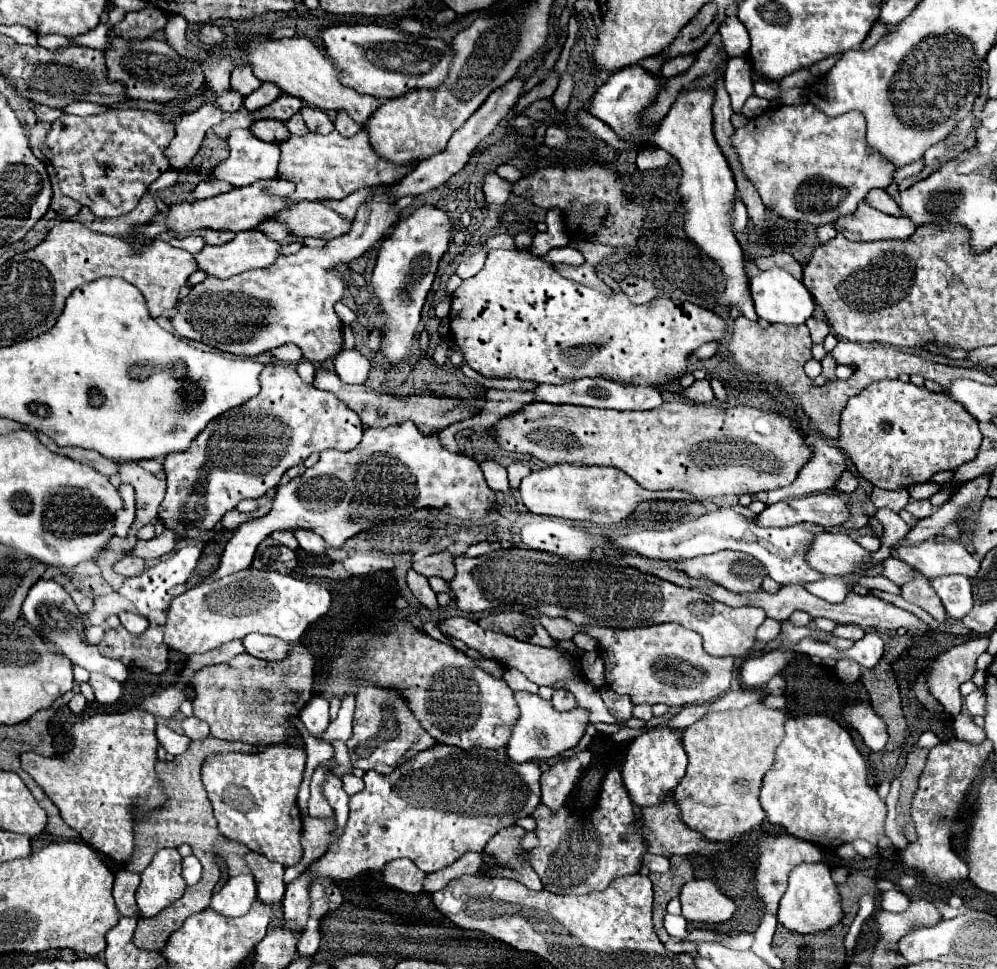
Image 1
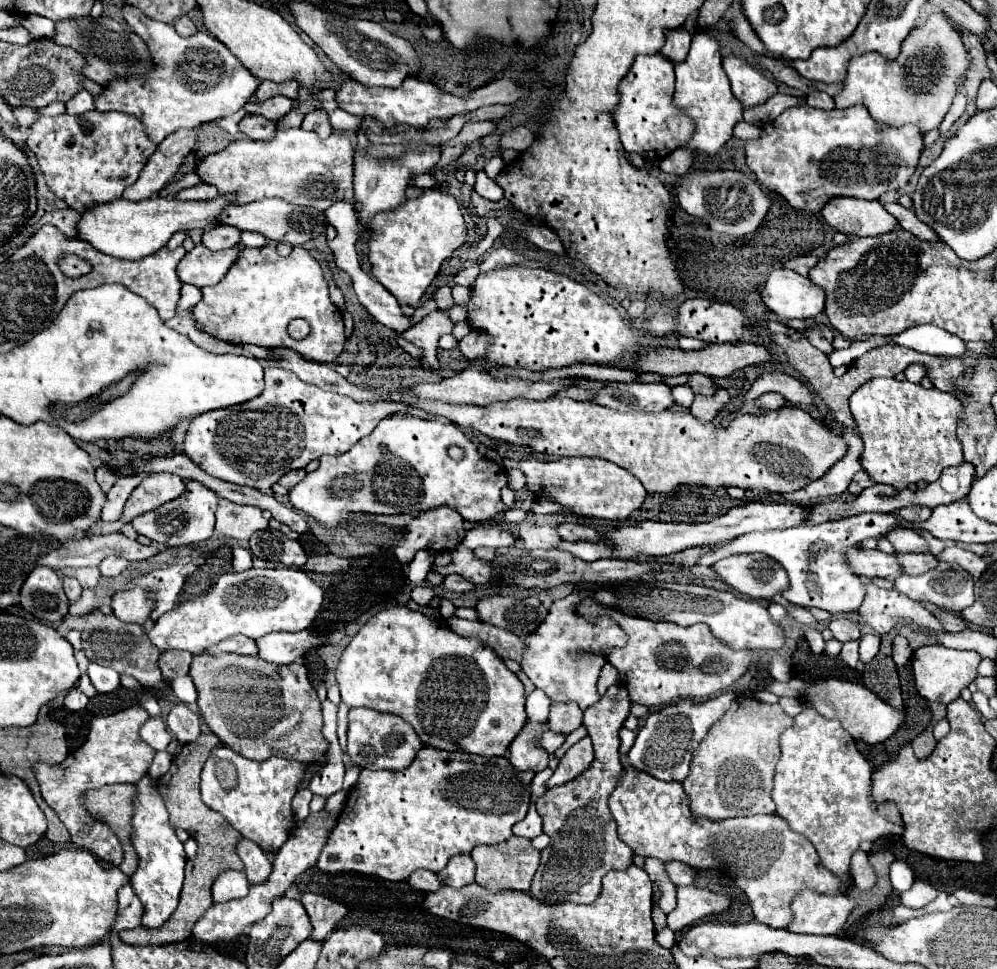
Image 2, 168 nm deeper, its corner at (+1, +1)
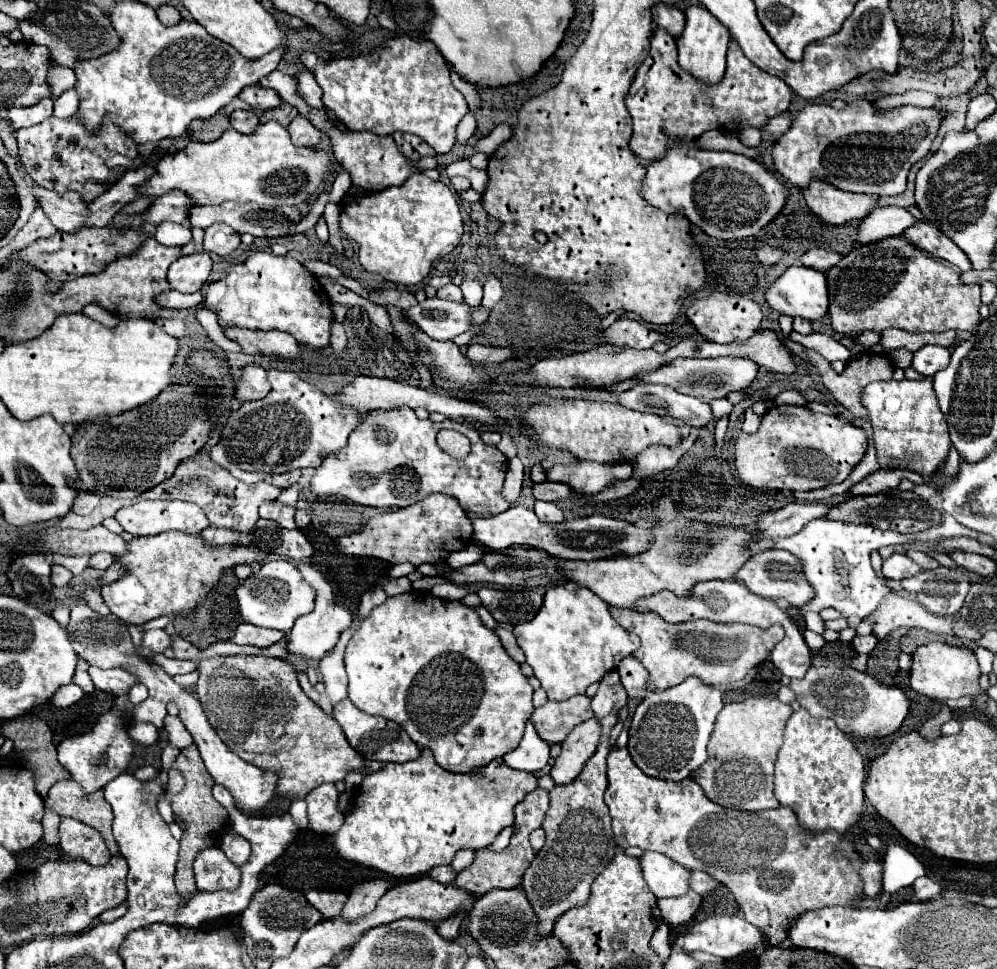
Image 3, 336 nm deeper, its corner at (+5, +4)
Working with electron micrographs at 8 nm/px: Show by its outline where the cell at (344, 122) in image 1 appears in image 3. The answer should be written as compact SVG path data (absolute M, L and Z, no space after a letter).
M301 71L299 75L299 95L307 101L309 107L315 107L315 109L325 109L323 101L321 101L321 87L317 83L317 79L313 77L311 71Z

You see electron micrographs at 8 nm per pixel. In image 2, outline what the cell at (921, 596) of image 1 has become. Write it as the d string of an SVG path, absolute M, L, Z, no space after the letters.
M925 604L937 618L939 618L939 622L943 624L943 628L947 630L947 632L963 632L969 624L961 618L961 616L957 616L957 614L953 614L953 612L943 612L941 608L937 608L937 606L933 606L933 604Z

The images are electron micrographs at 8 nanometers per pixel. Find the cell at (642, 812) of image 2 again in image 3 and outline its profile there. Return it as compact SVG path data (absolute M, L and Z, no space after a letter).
M613 749L607 757L607 777L609 777L609 785L607 785L607 791L605 791L605 803L609 807L609 813L611 813L611 819L613 819L613 833L615 833L615 841L619 847L627 849L629 845L637 845L645 851L657 851L657 853L663 853L667 855L669 859L677 861L679 865L687 867L687 869L699 869L699 871L705 871L709 873L711 877L715 877L717 881L721 881L723 885L729 887L729 891L735 895L741 911L745 913L745 919L751 921L753 925L757 925L759 929L763 929L769 937L769 945L779 945L787 939L789 935L789 929L793 925L793 921L807 913L807 911L813 911L813 909L821 909L821 907L827 907L827 905L845 905L849 903L851 899L855 897L861 897L863 895L863 881L859 877L859 867L863 863L863 859L857 855L857 851L853 849L853 845L845 839L845 837L839 837L835 833L823 833L823 835L817 835L817 833L809 833L805 831L795 813L787 807L777 807L777 809L771 809L771 811L755 811L755 813L749 813L749 811L739 811L739 809L727 809L727 807L721 807L721 805L715 805L713 801L709 801L703 793L703 789L691 781L691 779L683 779L683 781L665 781L665 779L651 779L649 775L645 775L635 763L633 759L629 757L627 749Z

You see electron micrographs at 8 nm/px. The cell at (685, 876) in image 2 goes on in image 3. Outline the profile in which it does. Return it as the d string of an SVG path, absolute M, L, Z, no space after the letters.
M689 871L689 887L693 889L693 891L697 891L697 893L707 893L707 891L711 891L711 889L715 889L719 883L711 877L711 875L707 875L707 873L703 873L703 871Z

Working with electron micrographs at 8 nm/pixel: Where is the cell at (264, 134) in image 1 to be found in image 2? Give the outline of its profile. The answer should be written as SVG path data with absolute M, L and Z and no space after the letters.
M247 114L241 122L239 122L239 130L253 138L253 140L269 140L275 136L275 122L263 118L263 116L253 116L253 114Z

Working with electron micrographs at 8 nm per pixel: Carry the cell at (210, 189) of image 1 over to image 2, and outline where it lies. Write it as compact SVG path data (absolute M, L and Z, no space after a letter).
M197 184L193 188L187 188L187 190L181 190L175 194L175 198L179 198L179 200L213 200L217 196L219 196L217 188L209 186L209 184Z

